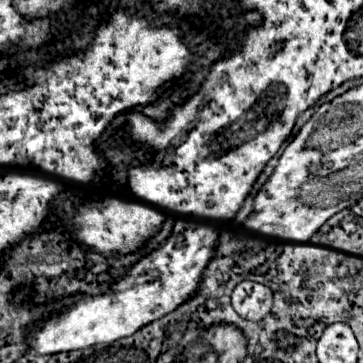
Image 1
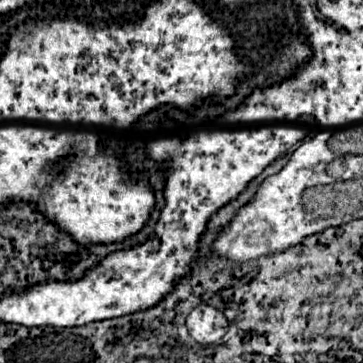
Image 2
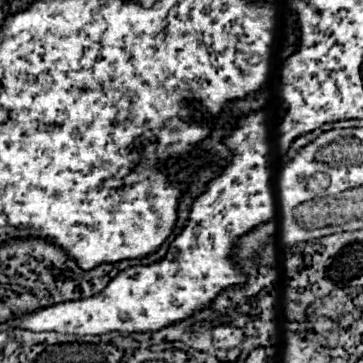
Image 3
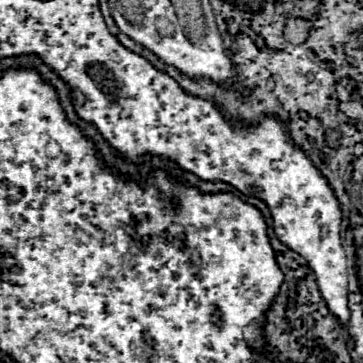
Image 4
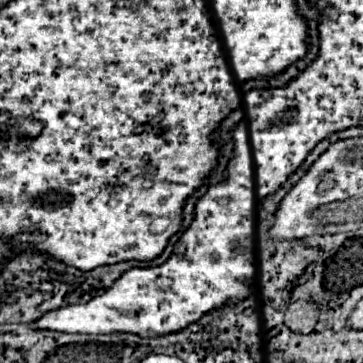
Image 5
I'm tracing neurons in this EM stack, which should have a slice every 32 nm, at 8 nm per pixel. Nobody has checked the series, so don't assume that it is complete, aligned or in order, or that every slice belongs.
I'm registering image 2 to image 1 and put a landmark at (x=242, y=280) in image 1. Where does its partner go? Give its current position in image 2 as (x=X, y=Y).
(x=201, y=300)

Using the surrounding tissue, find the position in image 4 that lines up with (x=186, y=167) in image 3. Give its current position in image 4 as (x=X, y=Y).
(x=168, y=200)

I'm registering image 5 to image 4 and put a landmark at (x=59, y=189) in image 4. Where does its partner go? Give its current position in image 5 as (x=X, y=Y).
(x=207, y=58)

